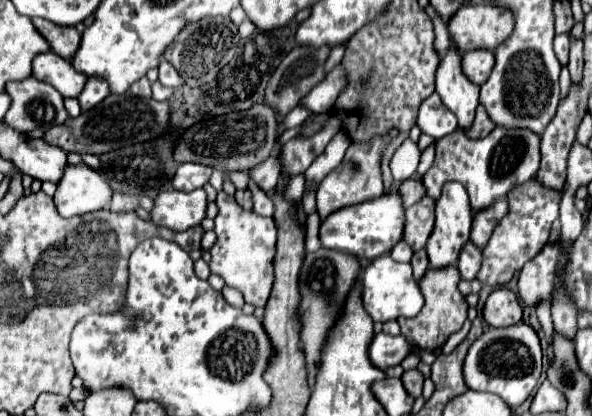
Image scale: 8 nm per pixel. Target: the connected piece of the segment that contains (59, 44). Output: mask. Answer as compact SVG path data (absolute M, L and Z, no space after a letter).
M33 20L35 28L43 34L43 38L49 42L51 50L65 60L71 60L81 44L81 34L77 28L61 28L57 24L49 24L47 20Z

